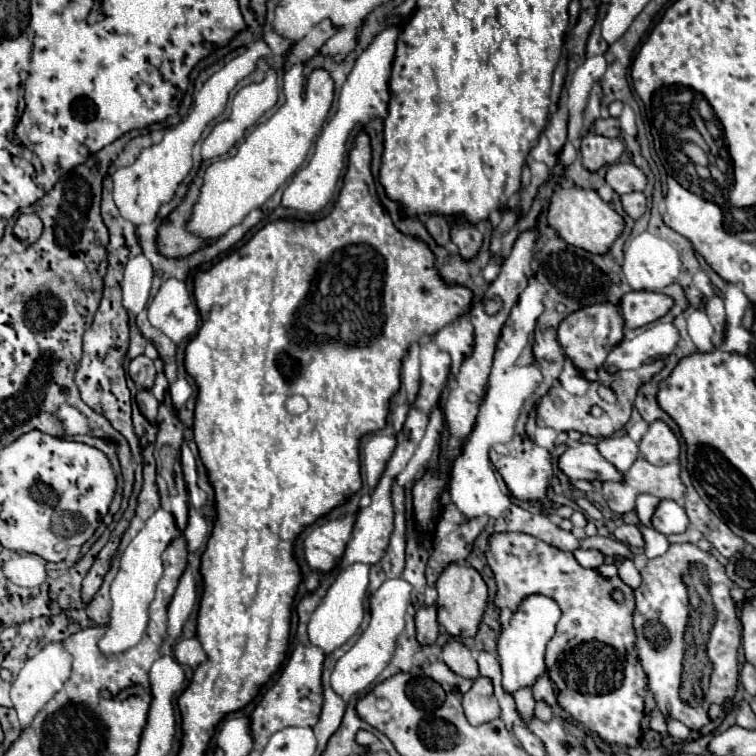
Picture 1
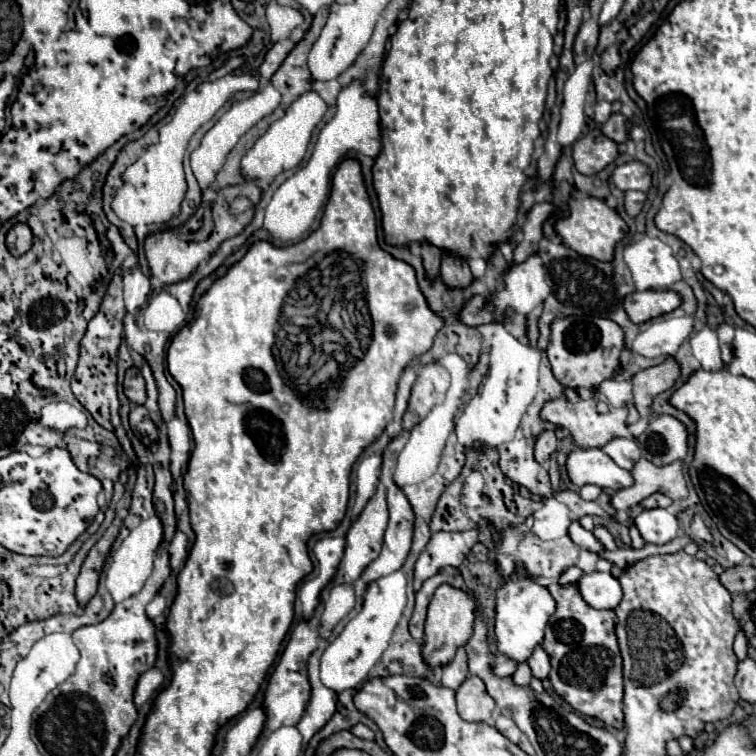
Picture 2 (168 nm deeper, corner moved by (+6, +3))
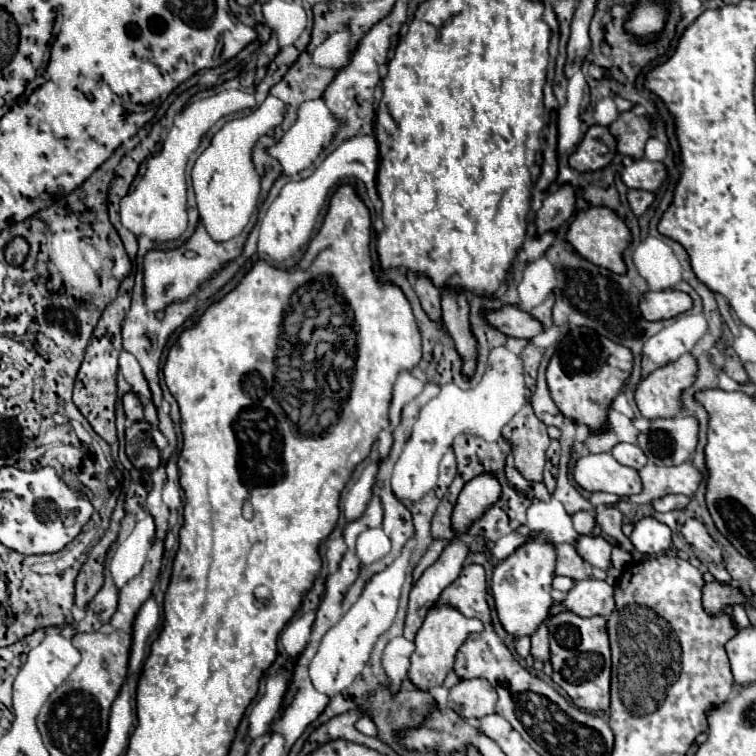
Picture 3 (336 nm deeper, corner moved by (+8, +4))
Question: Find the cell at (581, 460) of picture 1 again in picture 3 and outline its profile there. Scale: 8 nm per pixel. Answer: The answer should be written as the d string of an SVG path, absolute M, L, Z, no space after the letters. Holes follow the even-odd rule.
M589 453L575 461L575 481L589 493L605 491L619 497L629 497L641 491L641 479L635 469L615 461L611 453Z

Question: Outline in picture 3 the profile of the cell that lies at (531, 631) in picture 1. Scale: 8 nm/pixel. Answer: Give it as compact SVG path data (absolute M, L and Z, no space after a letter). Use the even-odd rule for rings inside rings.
M529 541L495 567L491 579L495 609L503 629L515 639L531 637L539 629L539 625L549 617L549 609L553 605L551 597L553 569L555 549L549 541Z

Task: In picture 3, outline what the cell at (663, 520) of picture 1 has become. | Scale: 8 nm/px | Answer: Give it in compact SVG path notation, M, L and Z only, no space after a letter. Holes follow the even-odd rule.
M643 517L633 527L631 543L639 553L661 553L671 547L671 529L655 517Z

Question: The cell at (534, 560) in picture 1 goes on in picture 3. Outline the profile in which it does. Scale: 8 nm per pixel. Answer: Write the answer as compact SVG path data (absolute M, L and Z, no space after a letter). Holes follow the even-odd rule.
M563 611L559 615L551 615L547 621L549 641L551 641L551 679L571 697L571 701L591 713L609 711L611 695L611 651L609 651L609 635L605 617L579 617L575 613Z

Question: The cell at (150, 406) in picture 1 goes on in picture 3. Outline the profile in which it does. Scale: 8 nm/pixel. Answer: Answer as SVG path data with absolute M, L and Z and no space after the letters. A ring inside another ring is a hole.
M135 421L127 427L127 457L137 469L155 469L161 465L159 449L151 437L147 421Z

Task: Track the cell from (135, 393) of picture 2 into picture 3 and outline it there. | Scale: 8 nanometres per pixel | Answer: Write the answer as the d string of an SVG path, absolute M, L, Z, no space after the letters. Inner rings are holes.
M133 391L123 395L123 407L125 407L125 413L127 413L129 419L133 419L133 421L141 421L143 419L143 405L141 405L139 397Z

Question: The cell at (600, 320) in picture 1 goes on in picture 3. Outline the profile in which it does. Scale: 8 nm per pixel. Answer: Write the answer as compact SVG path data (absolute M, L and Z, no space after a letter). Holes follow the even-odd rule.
M571 329L563 335L549 361L547 385L563 415L585 423L589 429L599 429L605 425L609 405L627 381L631 367L633 355L625 345L617 345L607 337L593 333L593 329Z

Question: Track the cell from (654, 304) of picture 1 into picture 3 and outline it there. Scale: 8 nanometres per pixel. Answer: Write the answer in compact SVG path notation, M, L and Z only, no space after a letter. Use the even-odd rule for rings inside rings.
M665 289L665 291L647 291L641 295L639 309L641 315L647 321L659 321L659 319L671 319L679 313L689 311L693 305L691 297L683 291Z

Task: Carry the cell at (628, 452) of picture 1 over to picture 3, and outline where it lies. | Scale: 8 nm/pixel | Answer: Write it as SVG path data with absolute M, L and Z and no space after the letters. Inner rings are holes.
M617 443L613 449L611 449L611 455L621 463L621 465L627 465L627 467L633 467L633 469L641 469L645 463L647 463L647 457L645 453L633 445L633 443Z

